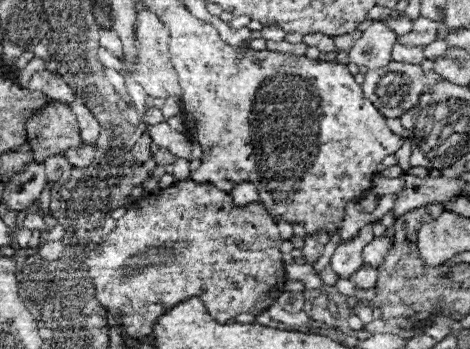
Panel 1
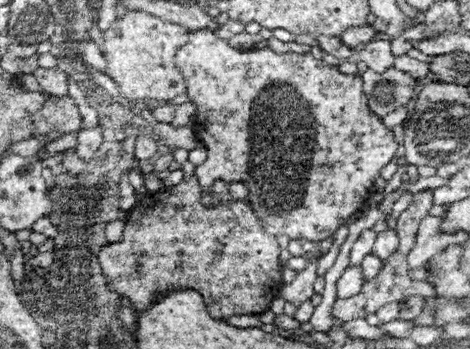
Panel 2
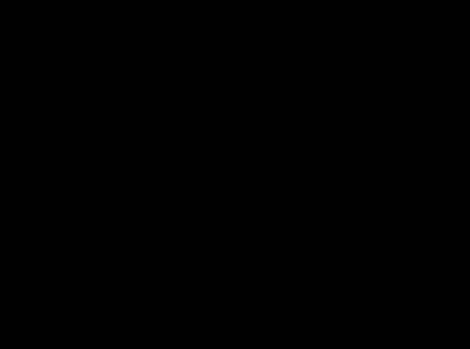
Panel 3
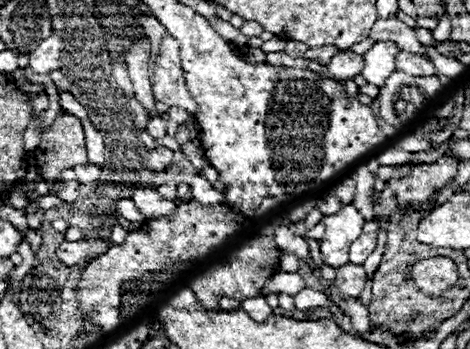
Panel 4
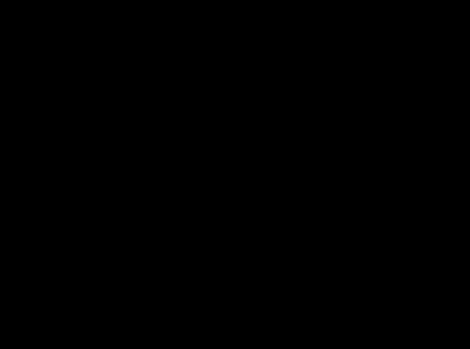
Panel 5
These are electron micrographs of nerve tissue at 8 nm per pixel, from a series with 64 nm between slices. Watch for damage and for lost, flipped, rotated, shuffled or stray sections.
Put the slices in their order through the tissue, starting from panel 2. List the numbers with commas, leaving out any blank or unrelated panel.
2, 1, 4

